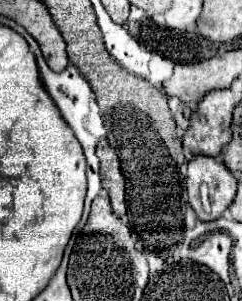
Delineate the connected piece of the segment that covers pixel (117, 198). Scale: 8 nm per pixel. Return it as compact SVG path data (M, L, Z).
M115 149L109 151L111 155L103 155L101 161L101 181L103 181L103 189L109 193L111 197L111 207L115 211L117 217L125 217L127 213L127 203L125 203L125 177L121 173L119 167L119 159L115 155Z

